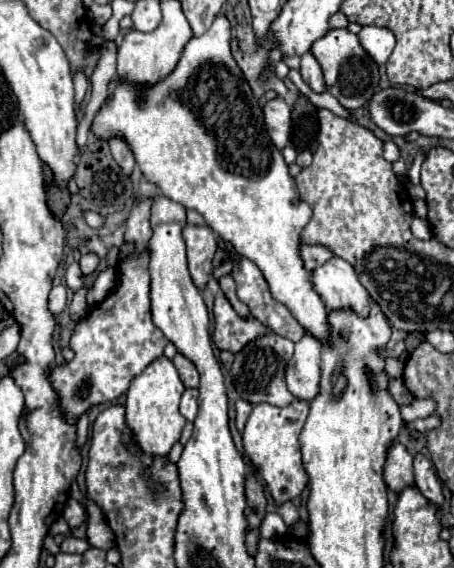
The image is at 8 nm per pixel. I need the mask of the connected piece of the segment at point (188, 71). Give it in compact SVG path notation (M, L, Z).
M216 17L204 35L192 37L184 47L176 69L156 85L142 87L118 79L112 95L94 115L92 133L100 141L112 137L124 139L148 183L156 185L166 199L198 211L224 241L234 245L238 255L258 265L270 285L272 297L284 303L310 335L320 341L330 339L328 309L312 289L310 271L304 269L298 255L300 233L310 221L312 209L308 203L300 201L288 165L268 137L262 105L258 105L258 99L230 53L230 23L226 17Z

